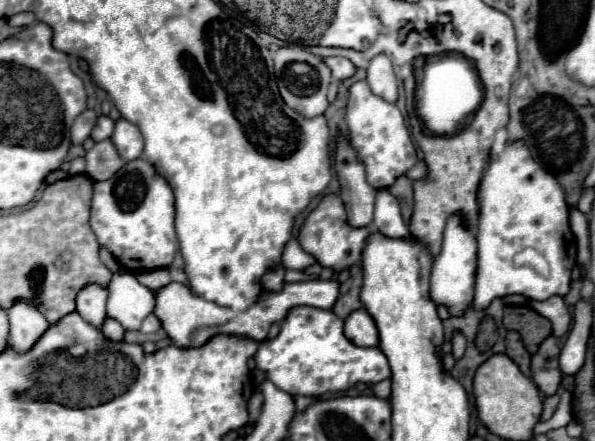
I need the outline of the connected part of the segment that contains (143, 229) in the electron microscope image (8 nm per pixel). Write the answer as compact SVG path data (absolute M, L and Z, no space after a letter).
M143 157L127 161L125 167L113 175L113 179L93 181L91 229L95 231L99 243L107 247L119 265L129 273L163 269L173 263L177 251L173 219L173 191Z

